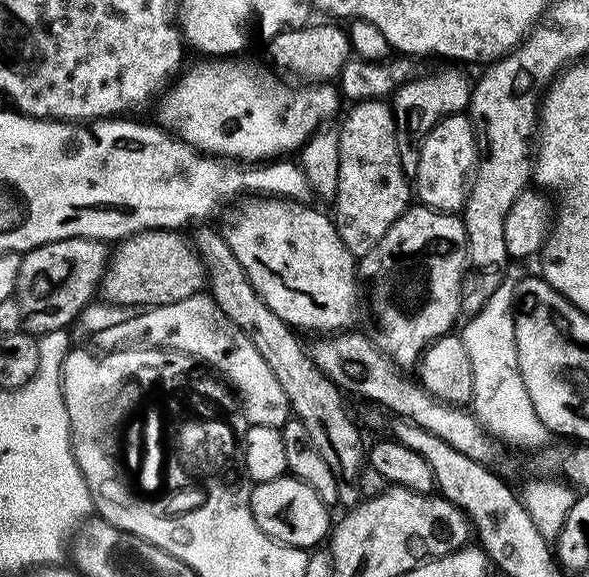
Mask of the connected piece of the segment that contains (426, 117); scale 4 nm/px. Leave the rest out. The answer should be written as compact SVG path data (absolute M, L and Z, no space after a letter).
M464 68L441 69L438 73L425 73L414 76L405 84L398 86L391 97L393 114L395 115L395 135L399 143L399 159L403 163L406 177L413 179L417 176L419 155L427 135L443 119L456 113L465 113L469 108L469 100L473 94L474 82L464 73Z

